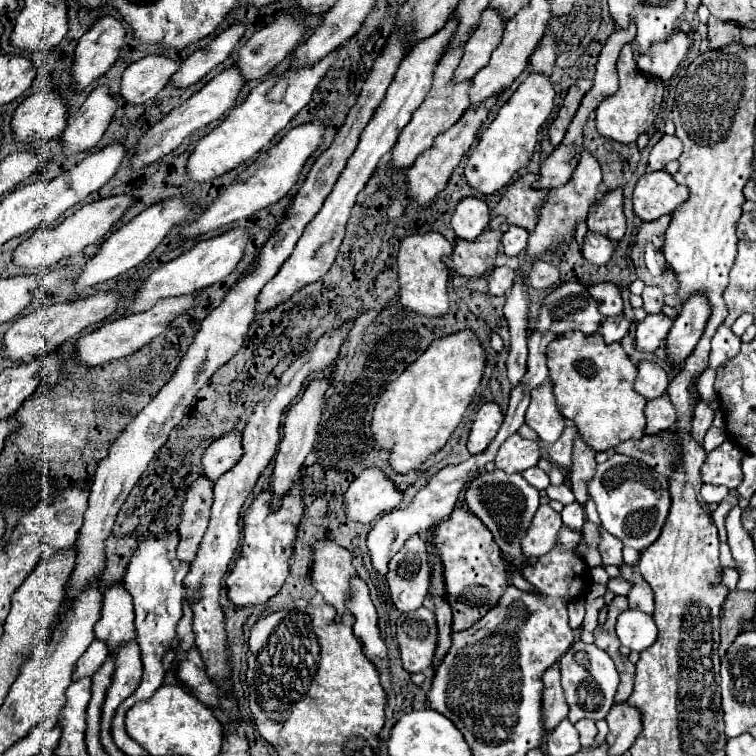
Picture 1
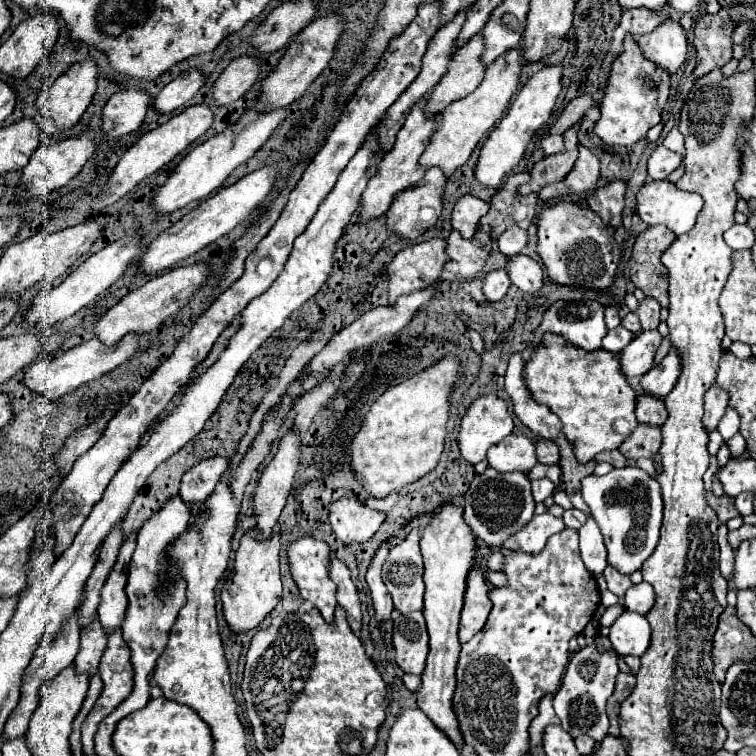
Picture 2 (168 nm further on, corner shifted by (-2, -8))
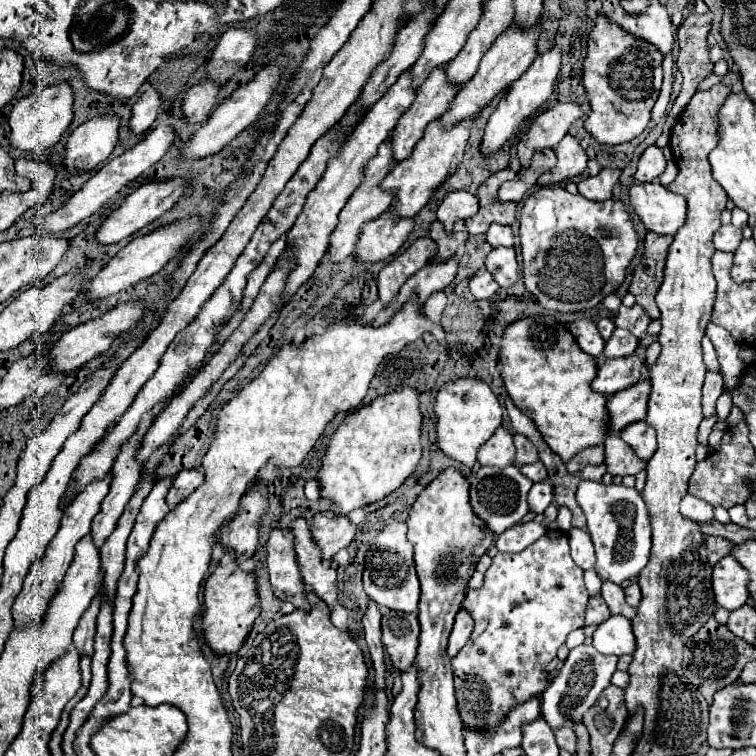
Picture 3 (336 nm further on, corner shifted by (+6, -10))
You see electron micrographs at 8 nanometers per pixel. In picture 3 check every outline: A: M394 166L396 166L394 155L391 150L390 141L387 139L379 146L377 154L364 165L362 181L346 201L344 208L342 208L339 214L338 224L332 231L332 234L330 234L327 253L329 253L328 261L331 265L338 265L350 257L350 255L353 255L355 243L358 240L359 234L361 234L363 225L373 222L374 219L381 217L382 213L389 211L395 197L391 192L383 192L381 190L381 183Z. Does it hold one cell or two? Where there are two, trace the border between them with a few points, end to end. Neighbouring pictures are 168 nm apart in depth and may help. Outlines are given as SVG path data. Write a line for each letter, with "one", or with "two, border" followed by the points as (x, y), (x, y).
A: one

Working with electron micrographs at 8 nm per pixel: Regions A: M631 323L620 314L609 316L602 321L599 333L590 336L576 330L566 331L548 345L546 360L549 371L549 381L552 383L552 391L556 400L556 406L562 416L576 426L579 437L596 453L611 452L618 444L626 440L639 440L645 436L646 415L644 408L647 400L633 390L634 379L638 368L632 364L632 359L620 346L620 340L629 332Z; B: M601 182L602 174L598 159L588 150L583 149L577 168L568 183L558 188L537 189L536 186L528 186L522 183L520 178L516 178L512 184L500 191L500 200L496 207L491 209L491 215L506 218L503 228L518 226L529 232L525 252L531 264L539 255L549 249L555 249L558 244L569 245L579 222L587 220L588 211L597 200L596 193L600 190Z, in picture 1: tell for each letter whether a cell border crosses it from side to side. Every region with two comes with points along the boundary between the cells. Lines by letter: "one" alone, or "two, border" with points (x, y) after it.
A: two, border (598, 333), (605, 343), (619, 342)
B: two, border (549, 189), (537, 212), (535, 226), (529, 233)

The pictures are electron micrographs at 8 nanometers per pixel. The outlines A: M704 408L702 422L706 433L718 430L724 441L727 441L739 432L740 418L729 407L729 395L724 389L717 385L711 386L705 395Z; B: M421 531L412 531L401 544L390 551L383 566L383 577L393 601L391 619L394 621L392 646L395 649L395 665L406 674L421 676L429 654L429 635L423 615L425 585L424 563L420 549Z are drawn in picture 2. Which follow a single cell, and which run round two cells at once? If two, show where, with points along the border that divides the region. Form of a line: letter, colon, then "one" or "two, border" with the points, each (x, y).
A: two, border (728, 406), (717, 423), (717, 429)
B: two, border (393, 611), (400, 611), (404, 614), (410, 611), (422, 611)

